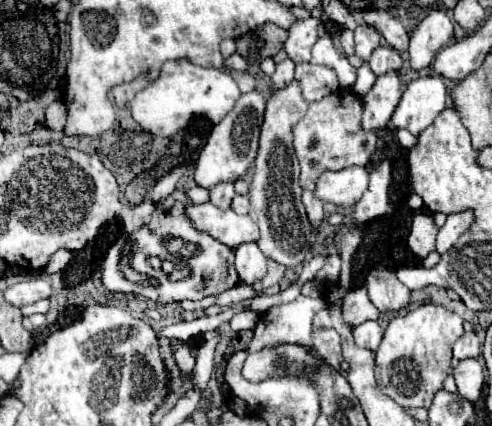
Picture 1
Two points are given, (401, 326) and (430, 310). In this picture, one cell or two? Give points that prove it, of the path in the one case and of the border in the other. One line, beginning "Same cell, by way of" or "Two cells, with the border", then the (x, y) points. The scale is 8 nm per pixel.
Same cell, by way of (415, 319)

